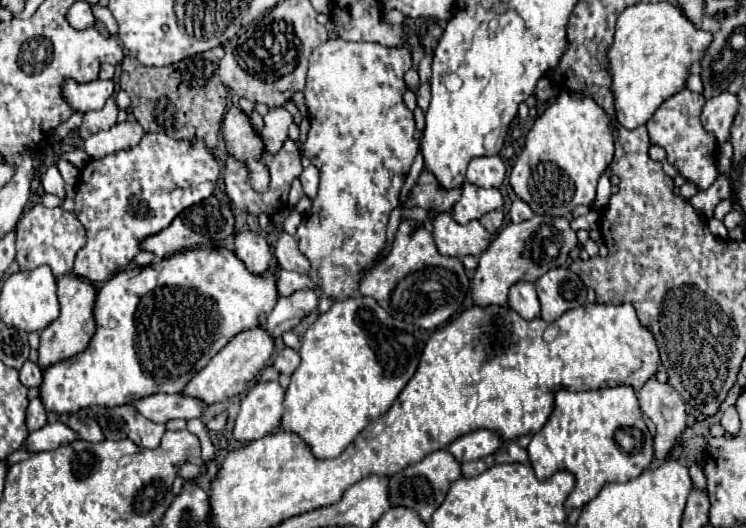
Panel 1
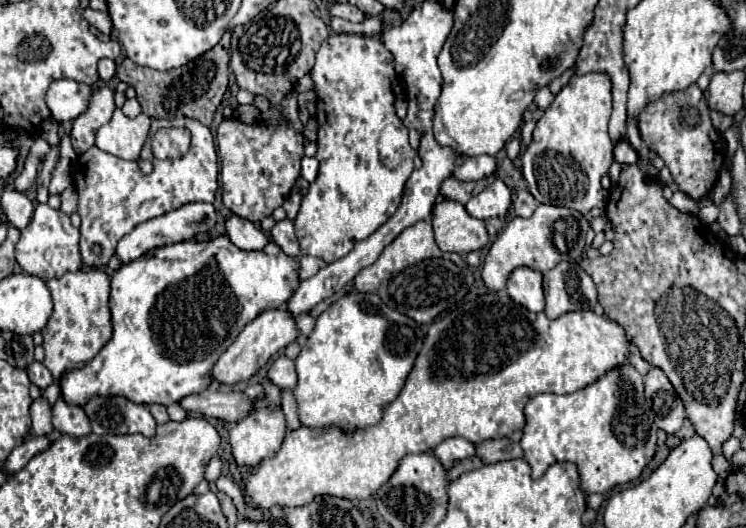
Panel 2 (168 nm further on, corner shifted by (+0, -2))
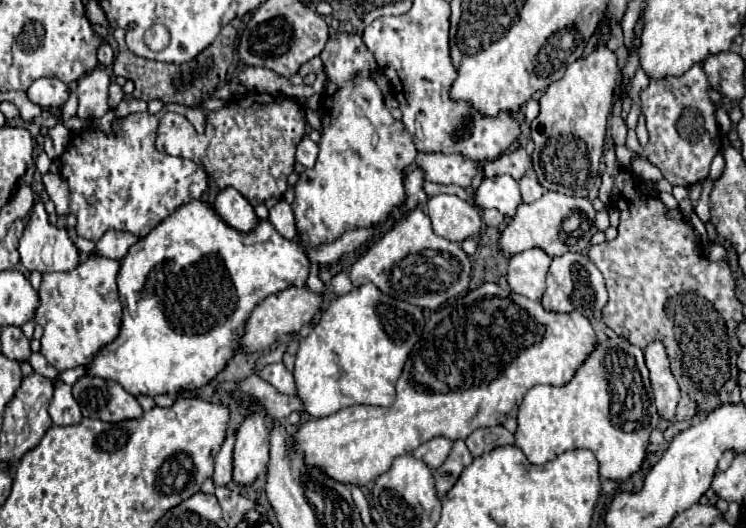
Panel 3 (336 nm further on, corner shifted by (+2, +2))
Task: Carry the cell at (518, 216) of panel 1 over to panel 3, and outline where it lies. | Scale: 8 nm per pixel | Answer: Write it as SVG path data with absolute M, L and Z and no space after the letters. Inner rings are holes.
M523 177L519 181L519 185L521 185L523 203L533 203L533 201L537 201L545 193L545 187L537 179L533 179L533 177Z

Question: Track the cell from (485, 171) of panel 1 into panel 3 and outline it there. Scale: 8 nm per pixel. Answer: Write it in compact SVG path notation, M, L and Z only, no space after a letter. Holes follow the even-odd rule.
M417 153L417 167L423 171L423 179L441 185L459 185L467 189L477 173L477 165L461 155L445 153Z

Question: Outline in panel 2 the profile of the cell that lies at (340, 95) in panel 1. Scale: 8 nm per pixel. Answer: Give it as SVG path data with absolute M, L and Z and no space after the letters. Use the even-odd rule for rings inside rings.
M331 35L319 49L311 79L317 93L317 161L319 175L301 201L295 219L295 235L303 255L313 255L325 263L333 263L355 247L355 241L367 239L379 229L399 207L403 187L413 173L413 157L417 151L409 145L407 127L395 113L395 95L391 81L395 79L395 59L379 37L363 35Z

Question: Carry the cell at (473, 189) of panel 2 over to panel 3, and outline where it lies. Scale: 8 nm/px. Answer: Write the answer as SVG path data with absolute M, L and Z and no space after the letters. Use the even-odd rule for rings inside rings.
M523 147L515 149L513 153L503 153L501 157L487 161L485 163L485 177L495 177L495 175L511 175L513 179L521 179L525 171L529 169L531 161L529 155L525 153Z

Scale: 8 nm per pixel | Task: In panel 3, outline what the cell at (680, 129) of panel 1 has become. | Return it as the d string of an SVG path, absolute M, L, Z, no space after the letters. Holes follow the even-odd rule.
M693 65L681 77L651 79L649 87L641 93L641 109L643 109L645 121L647 121L647 131L649 131L649 143L645 147L645 157L663 173L663 177L671 185L689 187L693 183L707 179L711 161L719 153L719 125L717 125L717 119L715 119L717 107L709 99L709 89L711 89L711 85L705 77L703 67Z

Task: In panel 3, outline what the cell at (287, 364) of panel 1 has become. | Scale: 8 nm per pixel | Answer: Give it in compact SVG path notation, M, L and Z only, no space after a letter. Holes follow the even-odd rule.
M273 363L273 365L267 365L265 369L259 371L259 377L267 383L271 383L279 393L285 393L285 395L295 395L295 381L293 381L293 375L285 369L283 363Z

